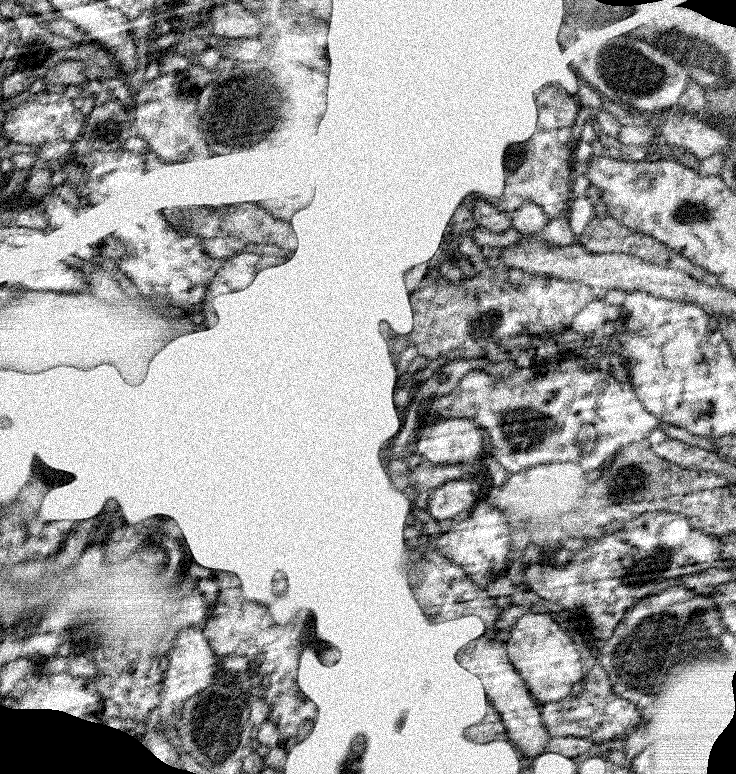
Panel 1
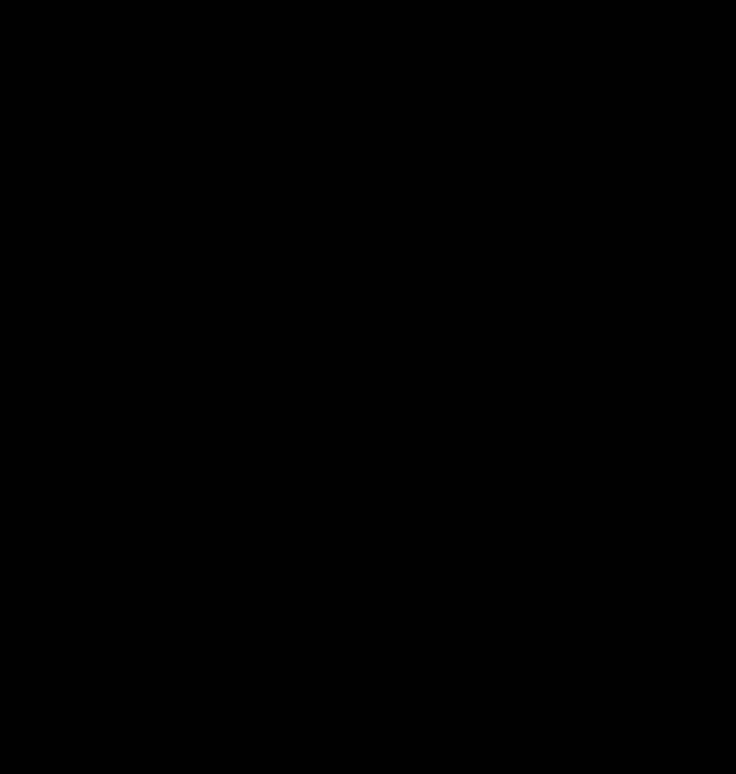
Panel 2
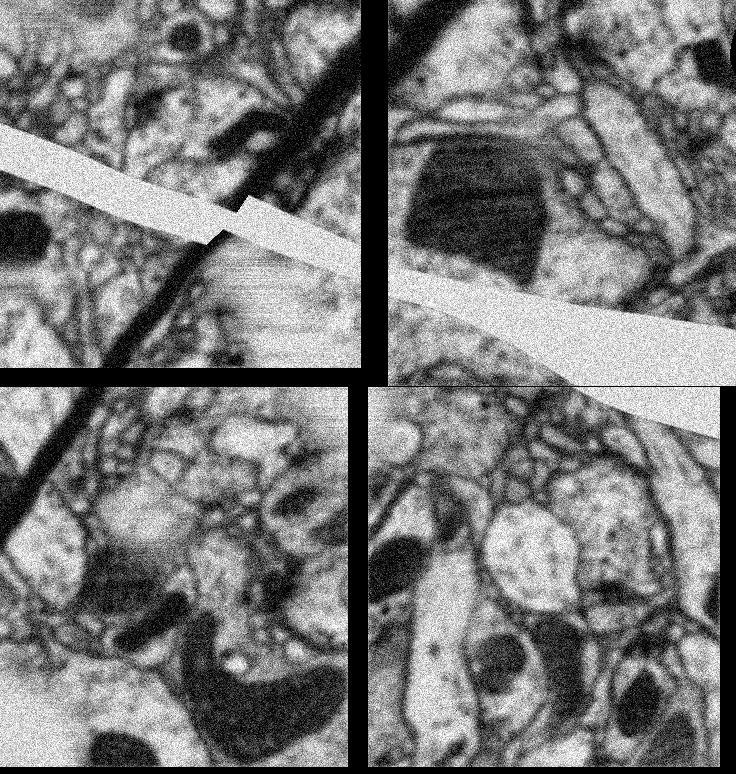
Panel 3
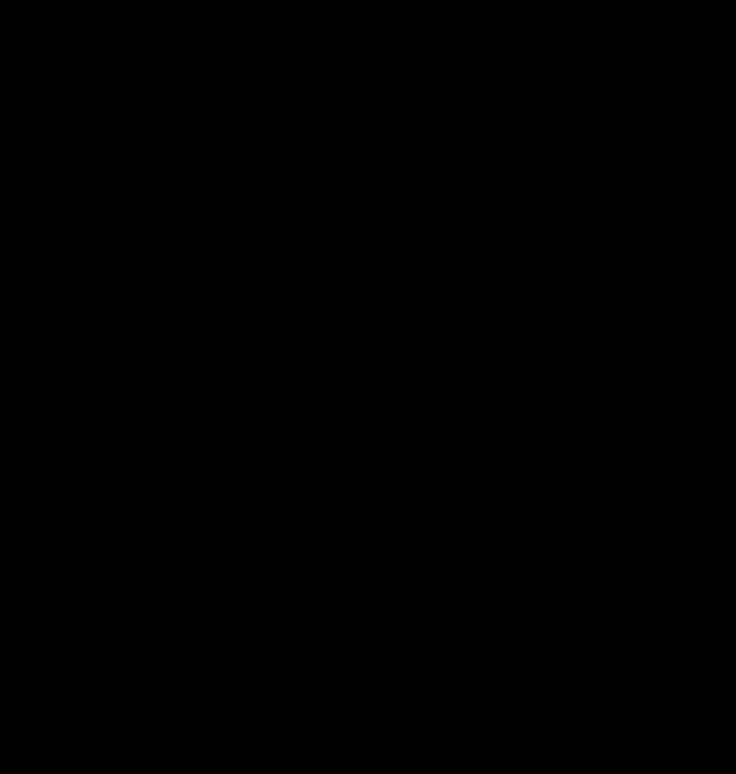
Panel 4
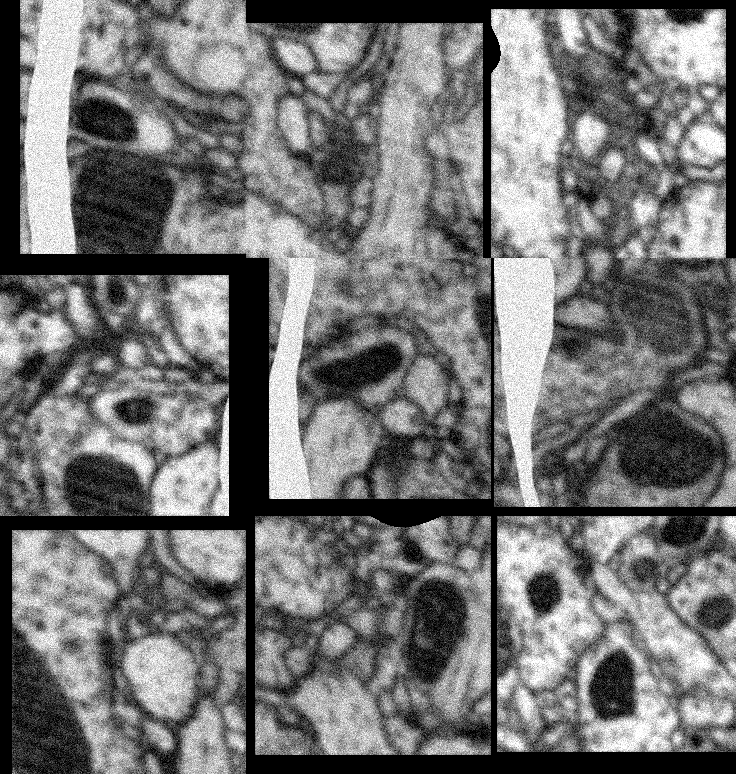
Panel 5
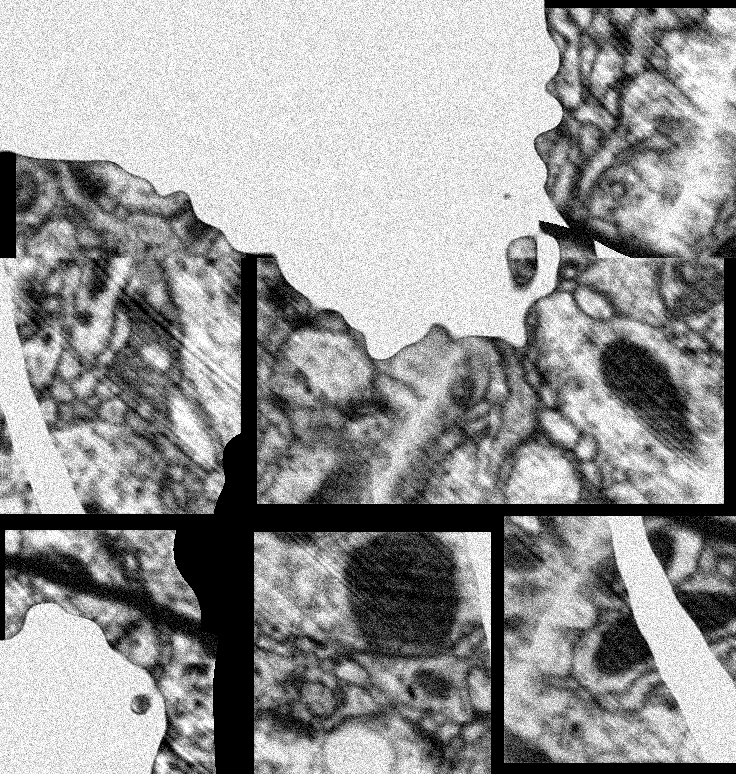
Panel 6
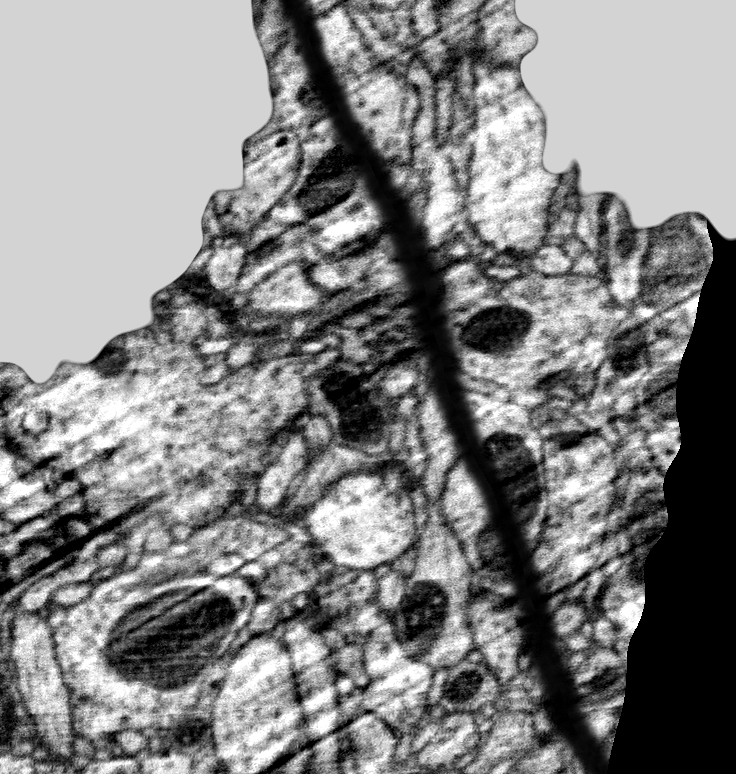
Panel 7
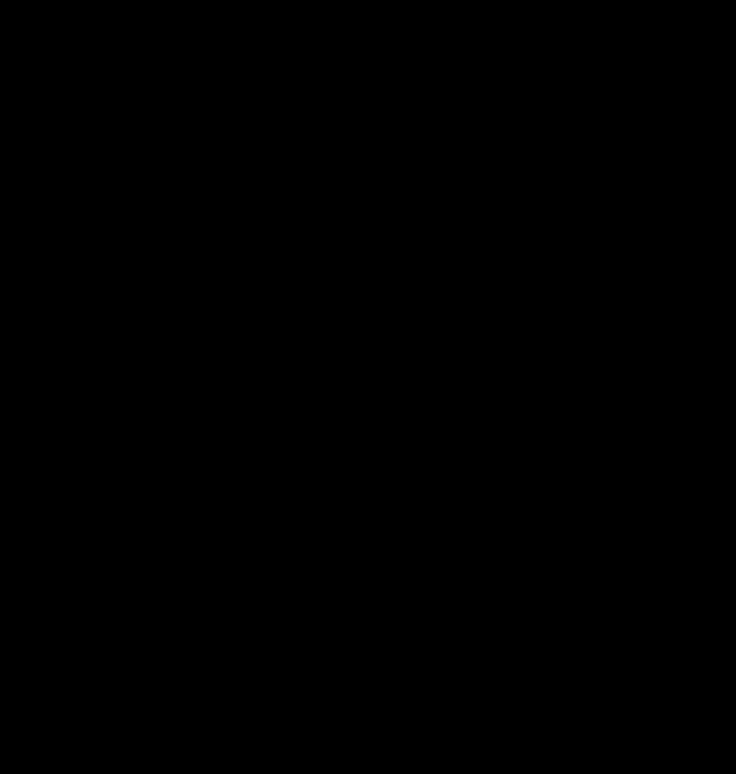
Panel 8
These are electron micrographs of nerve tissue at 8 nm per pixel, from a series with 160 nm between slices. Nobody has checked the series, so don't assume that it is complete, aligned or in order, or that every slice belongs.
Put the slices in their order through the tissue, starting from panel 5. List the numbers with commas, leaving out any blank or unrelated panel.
5, 6, 3, 7, 1

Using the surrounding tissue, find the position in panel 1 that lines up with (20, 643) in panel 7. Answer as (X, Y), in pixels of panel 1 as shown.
(36, 571)

